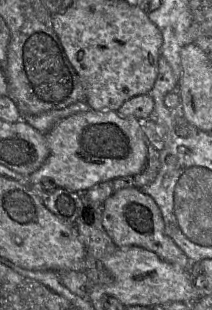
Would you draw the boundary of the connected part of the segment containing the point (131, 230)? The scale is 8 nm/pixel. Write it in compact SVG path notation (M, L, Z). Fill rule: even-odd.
M136 187L122 188L112 193L101 206L101 222L107 235L111 238L117 248L137 246L154 252L162 260L184 270L188 270L194 262L192 262L184 252L175 244L175 242L166 235L164 230L164 221L161 211L152 197L143 193Z

